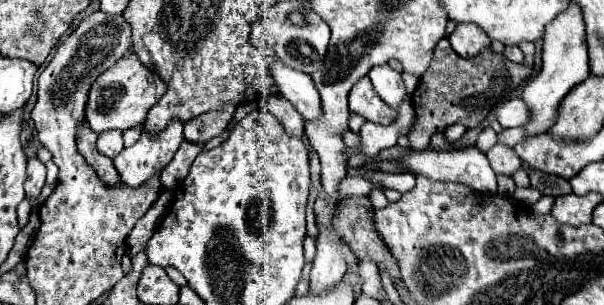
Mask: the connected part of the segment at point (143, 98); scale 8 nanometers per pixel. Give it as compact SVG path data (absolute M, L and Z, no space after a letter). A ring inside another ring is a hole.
M130 50L110 70L98 76L98 82L94 82L94 86L90 88L86 102L86 122L96 134L110 128L126 130L140 126L146 120L148 110L154 106L154 102L158 102L158 98L162 98L166 88L168 86L158 76L158 72L154 74L154 70L146 68L140 58Z

